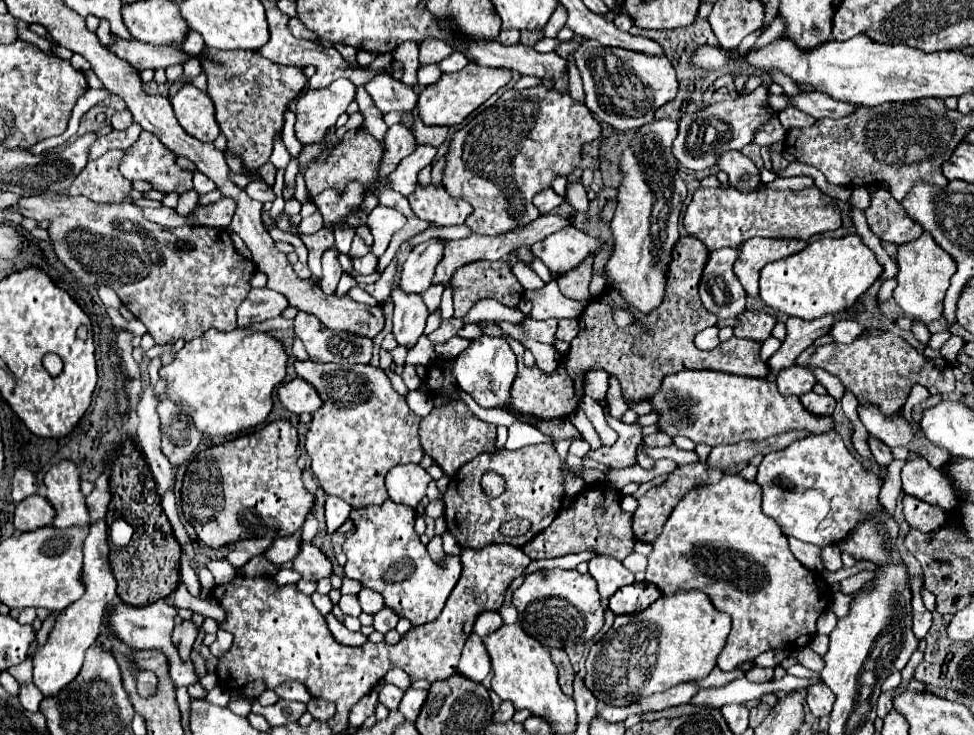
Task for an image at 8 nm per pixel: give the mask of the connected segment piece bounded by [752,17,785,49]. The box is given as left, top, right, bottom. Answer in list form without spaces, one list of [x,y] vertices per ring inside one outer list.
[[[776,17],[774,21],[764,30],[763,34],[760,38],[756,41],[752,49],[759,49],[761,47],[765,47],[774,41],[775,39],[779,38],[785,28],[785,22],[783,18]]]

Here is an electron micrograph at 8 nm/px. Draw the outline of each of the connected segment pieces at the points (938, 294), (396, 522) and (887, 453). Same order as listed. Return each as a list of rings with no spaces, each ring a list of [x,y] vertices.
[[[923,233],[917,241],[899,247],[899,277],[893,291],[895,303],[915,321],[929,325],[943,317],[943,297],[949,287],[949,279],[955,273],[955,261],[945,253],[929,233]]]
[[[391,499],[381,503],[381,507],[355,509],[351,517],[357,529],[343,543],[343,553],[347,555],[345,575],[359,581],[363,587],[379,591],[385,597],[385,605],[395,609],[399,617],[407,617],[413,625],[435,621],[461,577],[463,567],[459,555],[445,555],[441,563],[433,561],[413,529],[415,509],[397,505]]]
[[[869,437],[869,447],[871,447],[871,453],[873,453],[873,457],[875,457],[875,461],[877,461],[879,465],[883,465],[883,467],[891,465],[893,453],[891,453],[891,449],[889,449],[885,443],[877,441],[875,437]]]

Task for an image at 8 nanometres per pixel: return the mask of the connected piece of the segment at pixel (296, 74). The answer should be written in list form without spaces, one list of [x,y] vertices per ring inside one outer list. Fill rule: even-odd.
[[[205,47],[201,67],[209,79],[207,93],[215,103],[217,121],[227,141],[235,141],[235,135],[243,135],[243,117],[255,117],[255,125],[267,125],[269,131],[281,131],[289,103],[303,93],[309,81],[301,67],[275,65],[261,57],[259,51],[221,51]]]

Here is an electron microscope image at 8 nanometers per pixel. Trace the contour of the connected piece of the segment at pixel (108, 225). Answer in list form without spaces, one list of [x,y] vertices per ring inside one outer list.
[[[35,195],[21,197],[9,211],[21,213],[35,221],[49,221],[49,233],[57,257],[67,269],[75,273],[85,285],[101,287],[111,285],[119,295],[123,305],[147,327],[147,333],[155,343],[175,343],[177,339],[197,339],[209,329],[233,331],[237,327],[237,307],[247,297],[251,285],[249,279],[255,273],[253,261],[247,261],[237,253],[229,231],[215,227],[179,227],[169,229],[151,223],[143,217],[141,209],[129,203],[95,203],[89,197],[69,197],[69,195]]]

